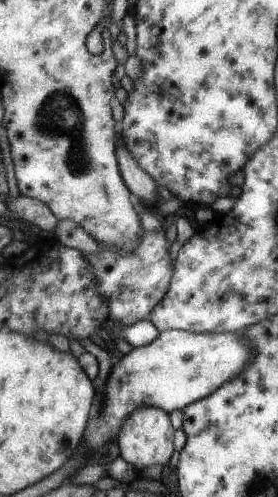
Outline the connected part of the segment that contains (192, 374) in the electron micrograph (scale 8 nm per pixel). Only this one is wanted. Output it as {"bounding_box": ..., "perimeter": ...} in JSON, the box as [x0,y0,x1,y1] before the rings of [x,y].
{"bounding_box":[81,329,254,463],"perimeter":[[[181,329],[166,330],[148,346],[133,348],[124,356],[117,355],[102,388],[98,408],[95,408],[94,416],[90,416],[90,424],[81,441],[89,448],[87,463],[90,462],[94,452],[112,442],[116,436],[118,437],[126,416],[130,416],[136,408],[156,406],[168,413],[185,408],[210,396],[230,380],[238,378],[238,374],[244,372],[246,364],[250,364],[250,356],[254,356],[254,344],[250,344],[250,340],[246,340],[244,336],[236,334],[236,331],[192,333]]]}

